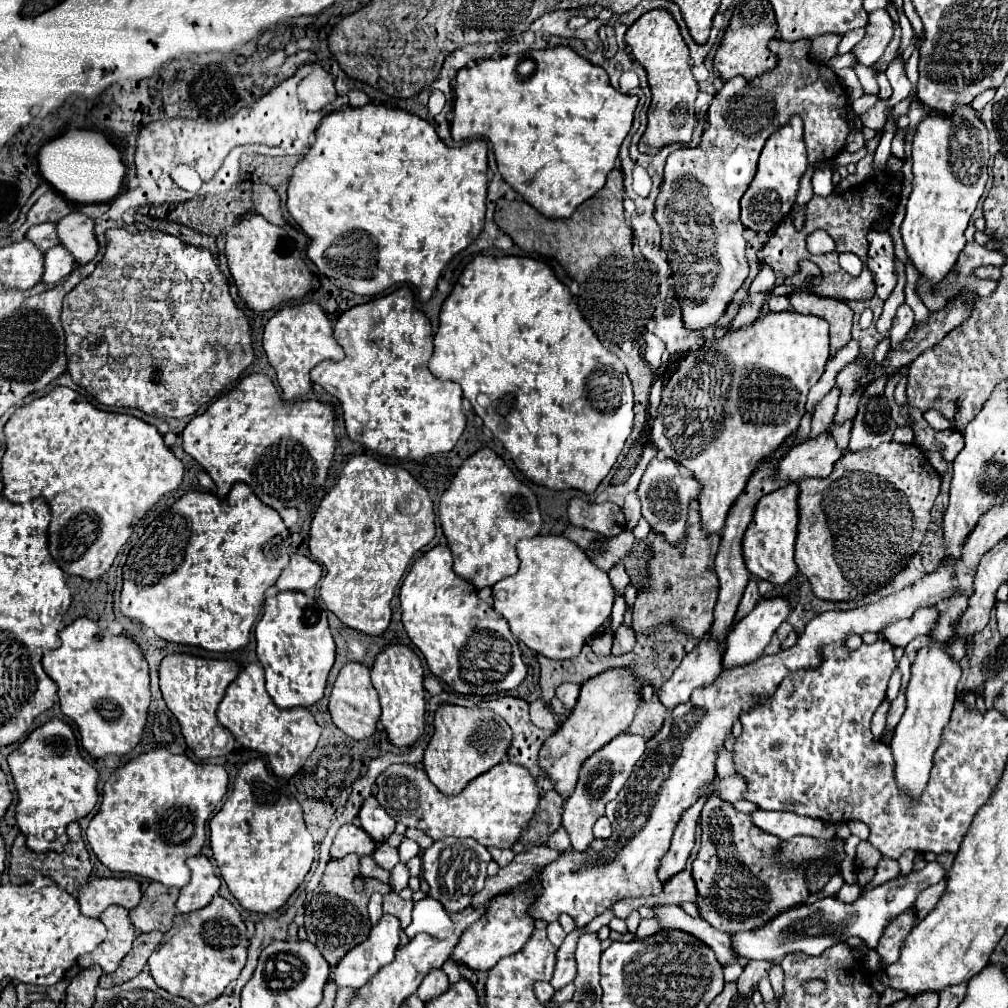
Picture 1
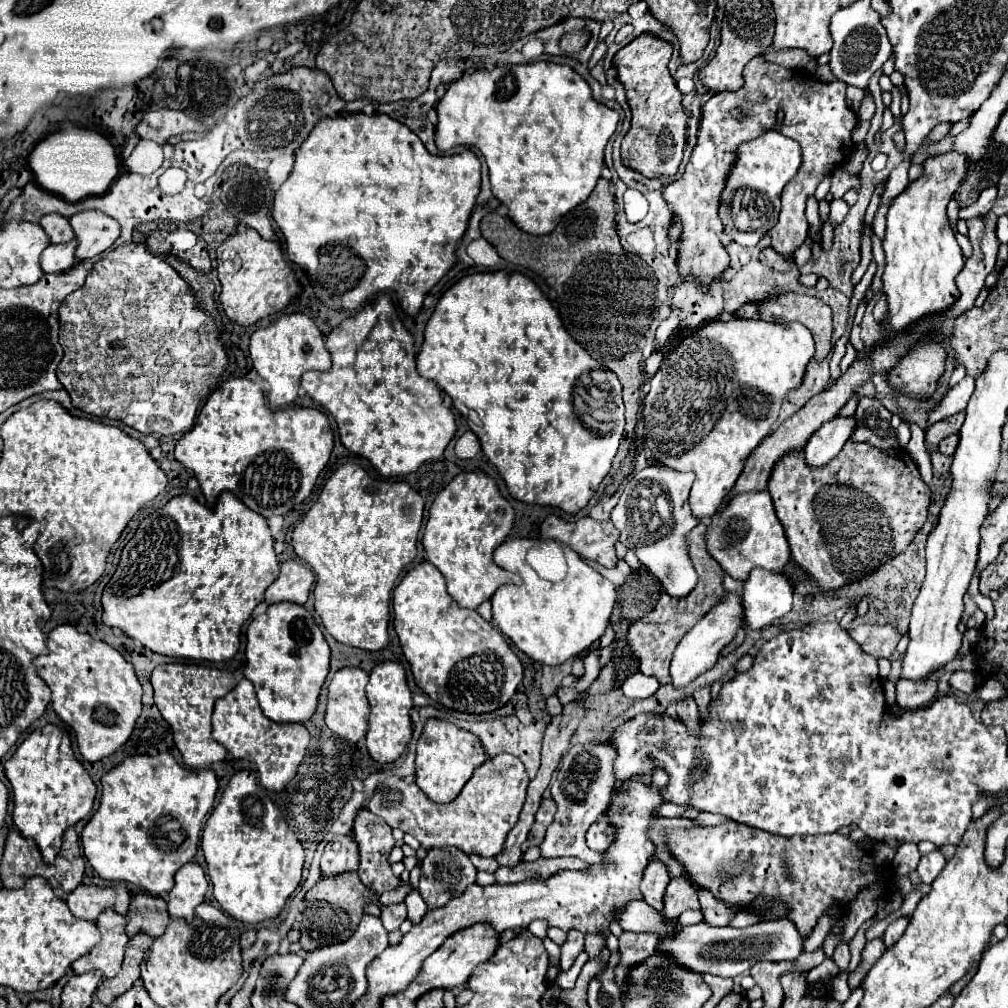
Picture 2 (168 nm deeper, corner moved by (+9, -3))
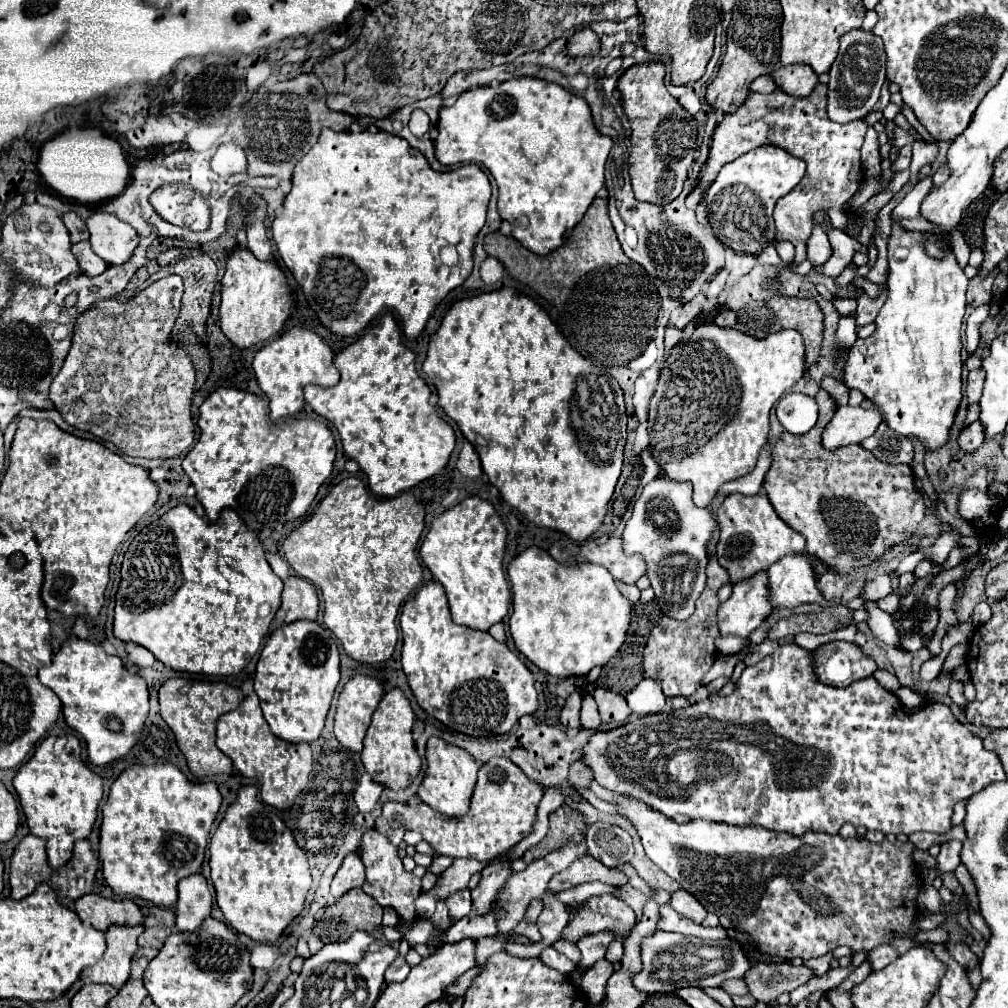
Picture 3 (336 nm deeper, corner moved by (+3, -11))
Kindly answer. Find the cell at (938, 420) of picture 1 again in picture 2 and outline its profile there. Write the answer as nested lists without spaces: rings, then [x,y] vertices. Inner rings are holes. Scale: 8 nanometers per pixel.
[[[962,378],[946,396],[944,400],[934,408],[934,412],[930,412],[930,420],[928,420],[928,426],[936,424],[938,420],[944,420],[956,412],[964,412],[966,410],[966,404],[970,400],[974,392],[974,380],[972,378]]]

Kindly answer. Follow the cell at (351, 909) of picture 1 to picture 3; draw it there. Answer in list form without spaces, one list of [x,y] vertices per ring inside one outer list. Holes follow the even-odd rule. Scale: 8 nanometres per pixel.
[[[360,888],[350,890],[336,904],[328,906],[324,918],[320,918],[314,926],[314,932],[322,938],[324,944],[342,942],[354,930],[364,930],[376,940],[386,942],[382,934],[382,908]]]

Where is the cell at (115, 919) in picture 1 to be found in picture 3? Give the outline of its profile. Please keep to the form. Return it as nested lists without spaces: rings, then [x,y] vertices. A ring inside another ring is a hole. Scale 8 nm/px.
[[[142,924],[110,926],[106,932],[108,950],[86,973],[93,983],[122,988],[130,976],[130,960],[136,954],[136,938],[142,934]]]

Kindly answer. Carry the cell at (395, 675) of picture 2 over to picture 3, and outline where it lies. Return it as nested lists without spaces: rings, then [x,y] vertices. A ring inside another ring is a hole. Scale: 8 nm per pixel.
[[[394,688],[386,692],[380,706],[376,708],[372,716],[372,724],[364,738],[364,750],[360,758],[366,772],[372,776],[372,780],[390,790],[408,788],[420,772],[422,762],[412,740],[412,724],[414,724],[414,712],[412,712],[410,702],[402,694],[402,690]]]

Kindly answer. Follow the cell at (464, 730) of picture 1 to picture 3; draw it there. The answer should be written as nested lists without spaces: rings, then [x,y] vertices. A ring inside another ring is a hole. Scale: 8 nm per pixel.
[[[432,736],[426,744],[426,762],[428,762],[428,768],[418,788],[418,798],[440,814],[464,816],[470,808],[470,796],[476,784],[476,772],[478,772],[476,760],[466,750],[456,748],[444,742],[442,738]]]

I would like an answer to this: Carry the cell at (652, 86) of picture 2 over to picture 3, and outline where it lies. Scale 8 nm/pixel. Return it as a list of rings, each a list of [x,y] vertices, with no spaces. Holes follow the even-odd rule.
[[[638,64],[628,68],[620,80],[618,90],[622,94],[622,108],[630,120],[630,158],[628,172],[632,180],[634,198],[650,204],[668,204],[680,192],[686,182],[688,166],[692,160],[692,150],[696,144],[696,120],[672,98],[664,86],[664,64]]]

